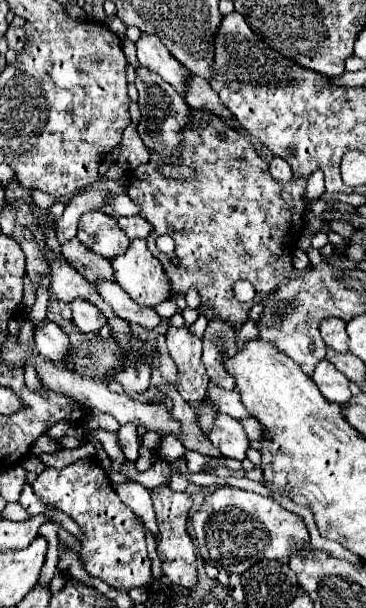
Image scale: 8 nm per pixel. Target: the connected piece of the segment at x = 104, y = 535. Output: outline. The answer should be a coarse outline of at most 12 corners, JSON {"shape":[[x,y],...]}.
{"shape":[[98,462],[32,488],[84,530],[80,558],[122,592],[150,584],[142,524]]}

